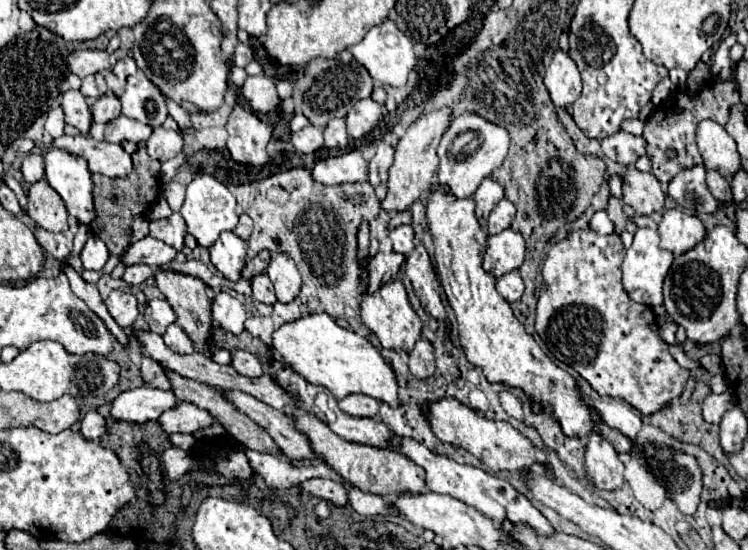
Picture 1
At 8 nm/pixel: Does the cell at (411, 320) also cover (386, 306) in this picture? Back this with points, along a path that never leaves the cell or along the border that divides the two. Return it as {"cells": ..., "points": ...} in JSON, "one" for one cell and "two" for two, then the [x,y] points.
{"cells":"one","points":[[402,303]]}

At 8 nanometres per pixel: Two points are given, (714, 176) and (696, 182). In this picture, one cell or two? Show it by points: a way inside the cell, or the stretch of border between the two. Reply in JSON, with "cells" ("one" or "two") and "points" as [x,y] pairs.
{"cells":"two","points":[[706,170],[706,183],[712,195],[720,201],[731,203]]}

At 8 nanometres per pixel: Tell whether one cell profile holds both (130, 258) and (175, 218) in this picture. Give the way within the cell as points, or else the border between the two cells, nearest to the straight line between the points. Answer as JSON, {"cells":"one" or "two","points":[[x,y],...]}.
{"cells":"two","points":[[149,236],[153,237],[154,239],[159,239],[161,242],[167,243],[170,247],[174,247],[174,249],[176,249],[176,251],[179,252]]}

